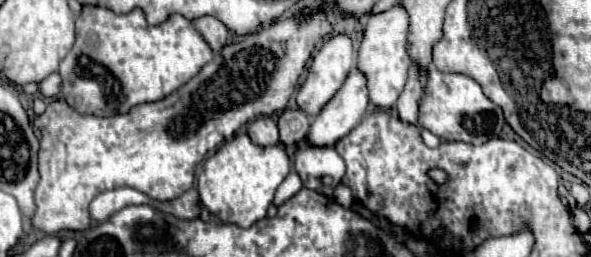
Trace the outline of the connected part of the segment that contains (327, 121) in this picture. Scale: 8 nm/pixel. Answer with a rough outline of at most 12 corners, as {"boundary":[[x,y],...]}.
{"boundary":[[350,69],[316,115],[308,143],[334,145],[360,123],[366,75]]}

